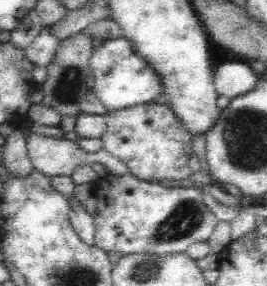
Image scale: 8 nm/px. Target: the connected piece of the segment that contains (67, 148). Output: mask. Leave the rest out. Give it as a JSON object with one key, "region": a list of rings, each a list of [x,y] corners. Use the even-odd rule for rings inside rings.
{"region":[[[30,135],[26,138],[28,157],[33,166],[45,176],[69,176],[77,166],[100,164],[106,175],[123,176],[127,165],[105,149],[85,152],[67,138]]]}

